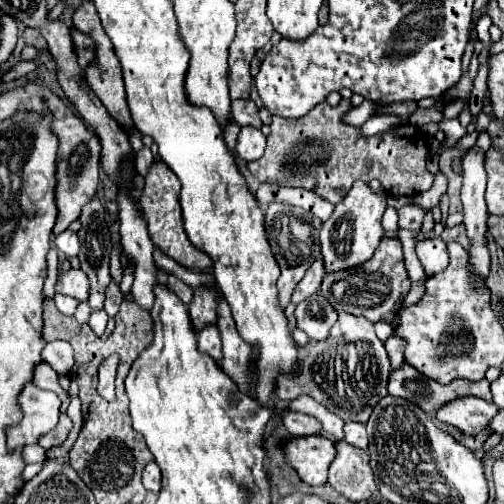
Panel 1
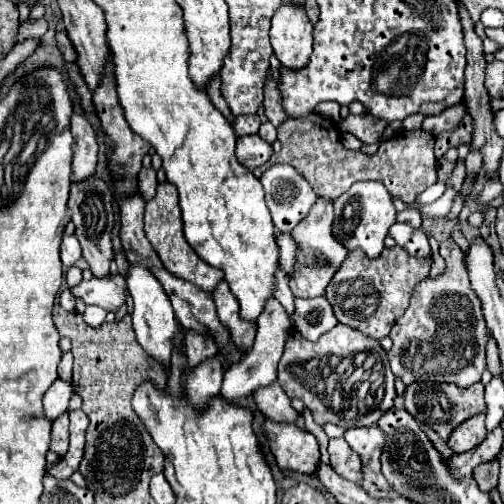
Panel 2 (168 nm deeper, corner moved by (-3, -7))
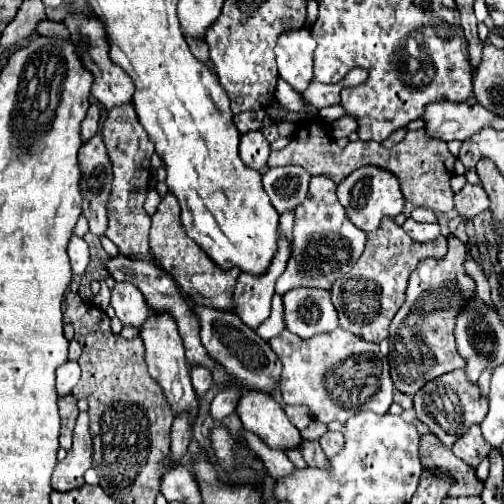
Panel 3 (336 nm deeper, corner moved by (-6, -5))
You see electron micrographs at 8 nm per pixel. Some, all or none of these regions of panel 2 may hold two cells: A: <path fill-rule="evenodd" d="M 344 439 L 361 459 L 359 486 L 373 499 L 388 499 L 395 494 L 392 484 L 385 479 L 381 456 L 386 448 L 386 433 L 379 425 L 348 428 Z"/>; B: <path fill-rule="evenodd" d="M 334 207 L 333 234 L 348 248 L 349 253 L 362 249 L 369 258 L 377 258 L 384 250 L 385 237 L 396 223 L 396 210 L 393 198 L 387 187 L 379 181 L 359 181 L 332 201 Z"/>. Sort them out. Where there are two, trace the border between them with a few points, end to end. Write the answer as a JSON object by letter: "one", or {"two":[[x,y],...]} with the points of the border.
{"A":"one","B":"one"}

